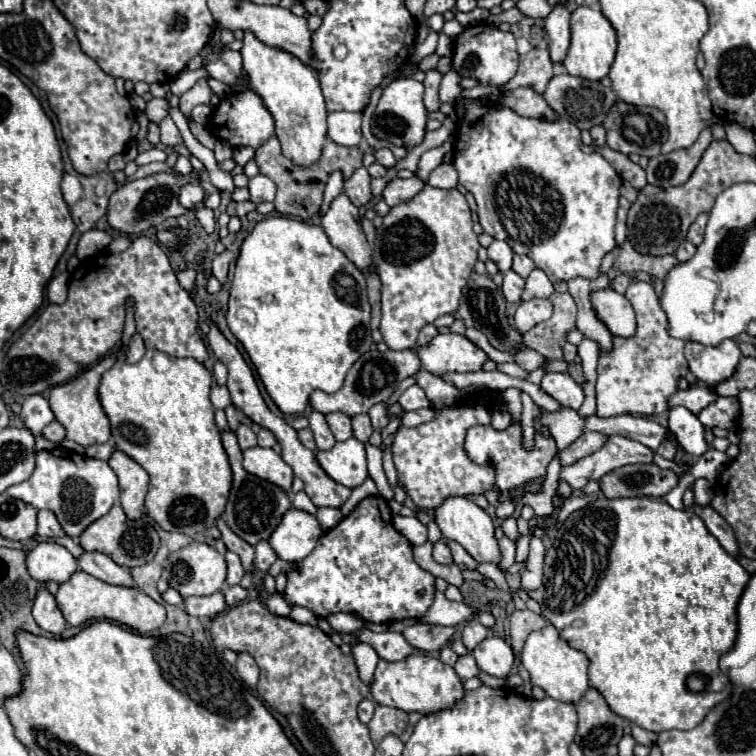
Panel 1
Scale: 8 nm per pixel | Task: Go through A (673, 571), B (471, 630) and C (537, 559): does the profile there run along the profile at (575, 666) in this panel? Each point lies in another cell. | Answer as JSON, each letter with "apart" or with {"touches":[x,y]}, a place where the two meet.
{"A":{"touches":[573,649]},"B":"apart","C":"apart"}

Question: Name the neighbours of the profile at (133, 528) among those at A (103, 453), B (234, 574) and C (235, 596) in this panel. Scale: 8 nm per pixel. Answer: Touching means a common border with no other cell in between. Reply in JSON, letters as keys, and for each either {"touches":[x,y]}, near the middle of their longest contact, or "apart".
{"A":"apart","B":"apart","C":"apart"}

